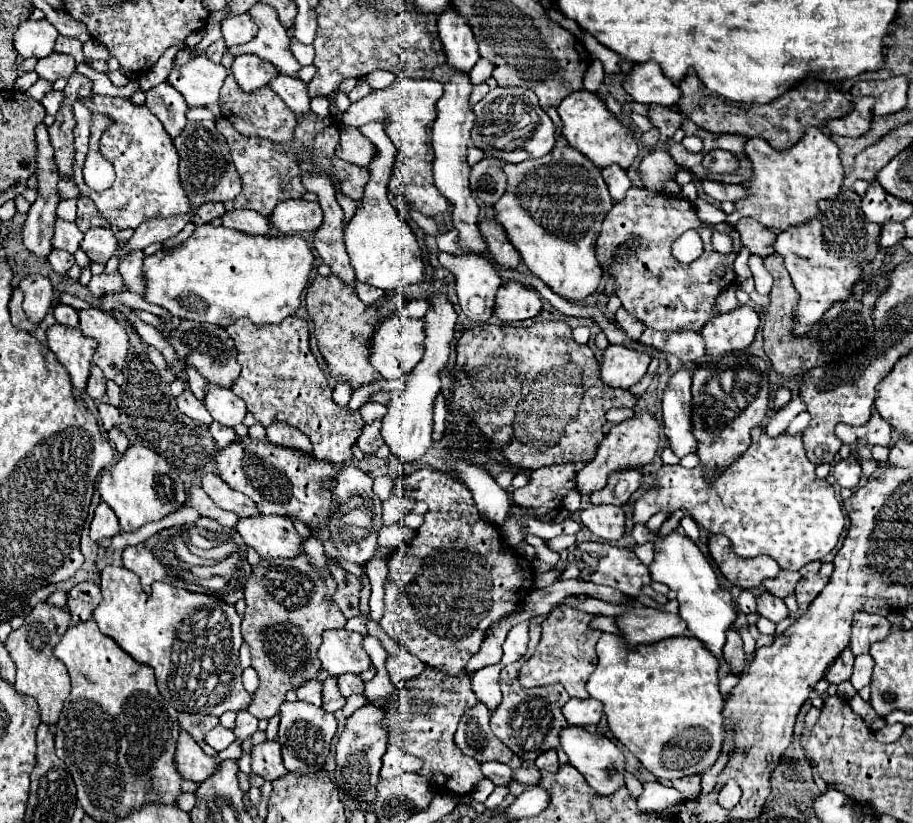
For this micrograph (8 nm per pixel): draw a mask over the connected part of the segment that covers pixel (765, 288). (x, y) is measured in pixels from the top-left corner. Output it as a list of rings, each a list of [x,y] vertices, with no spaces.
[[[752,256],[750,258],[750,270],[754,274],[754,284],[756,284],[756,292],[758,294],[768,294],[772,288],[773,278],[768,274],[768,270],[762,266],[762,258]]]

